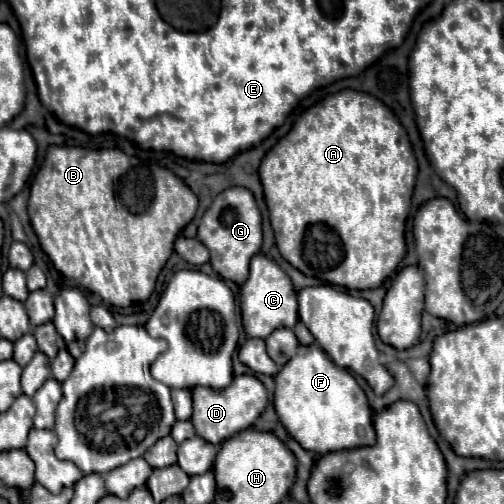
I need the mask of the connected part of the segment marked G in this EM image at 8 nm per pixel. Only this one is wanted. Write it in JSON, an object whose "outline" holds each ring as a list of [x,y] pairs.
{"outline":[[[234,186],[220,192],[198,226],[198,240],[210,250],[212,268],[226,280],[242,284],[248,278],[248,264],[262,246],[262,218],[256,200],[248,188]]]}

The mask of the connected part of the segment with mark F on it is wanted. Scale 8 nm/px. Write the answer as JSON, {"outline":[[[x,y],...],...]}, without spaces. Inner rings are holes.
{"outline":[[[300,346],[296,356],[274,376],[274,408],[288,434],[304,448],[316,454],[338,452],[340,448],[360,448],[376,442],[372,432],[372,408],[356,378],[336,366],[318,346]]]}

